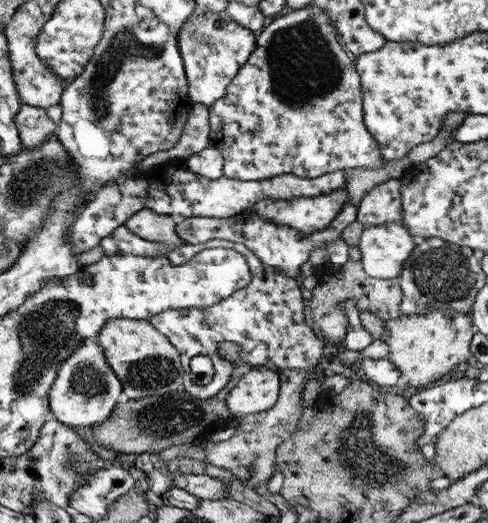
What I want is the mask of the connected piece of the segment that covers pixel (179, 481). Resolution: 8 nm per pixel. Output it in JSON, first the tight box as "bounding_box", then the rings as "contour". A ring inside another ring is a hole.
{"bounding_box":[173,472,227,500],"contour":[[[207,472],[202,475],[180,474],[173,476],[173,487],[186,490],[203,500],[223,500],[227,499],[225,494],[225,484],[220,478],[211,477]]]}

